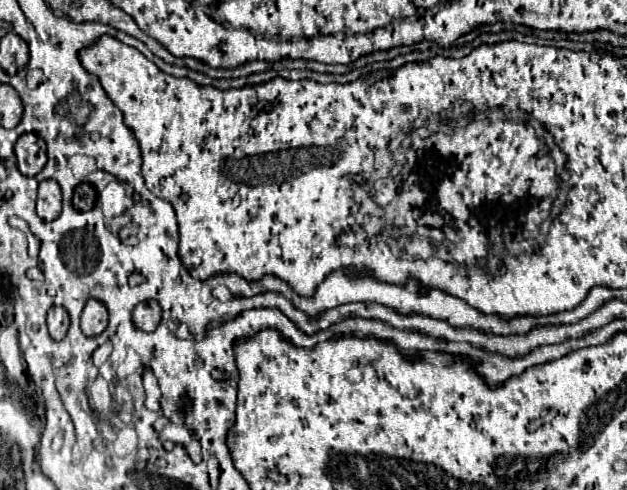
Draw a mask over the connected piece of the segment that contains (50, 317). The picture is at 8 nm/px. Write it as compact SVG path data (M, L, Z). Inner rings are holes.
M51 307L47 311L47 327L49 327L49 335L55 341L61 341L67 335L69 329L69 315L63 307Z

